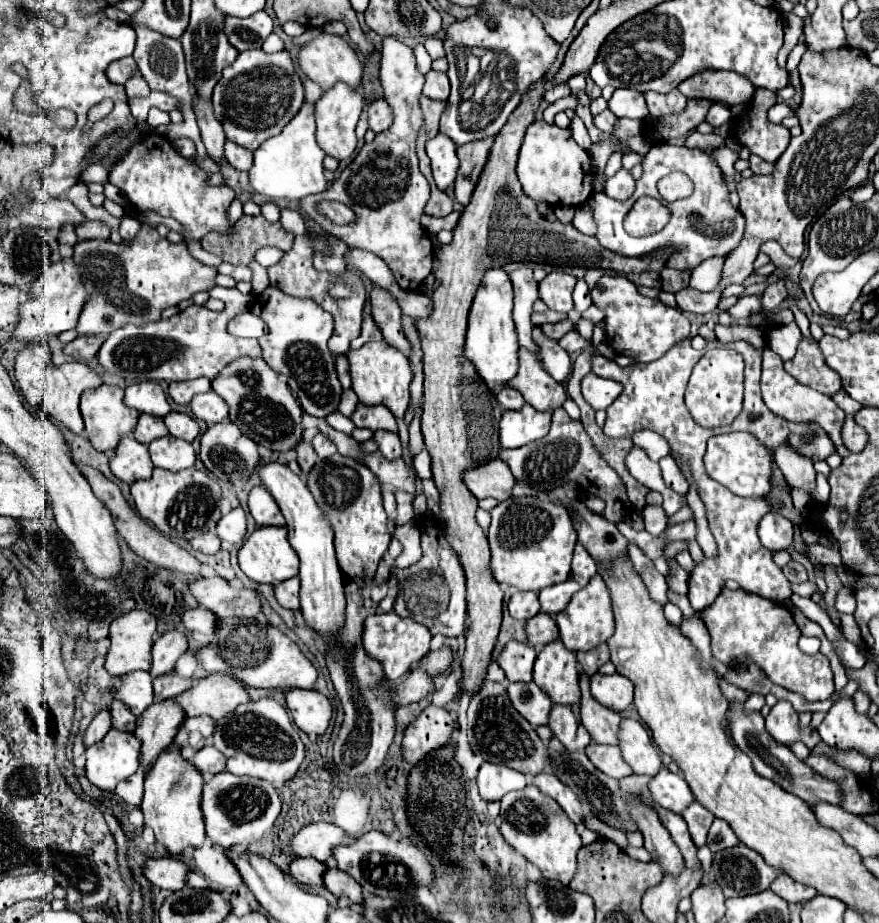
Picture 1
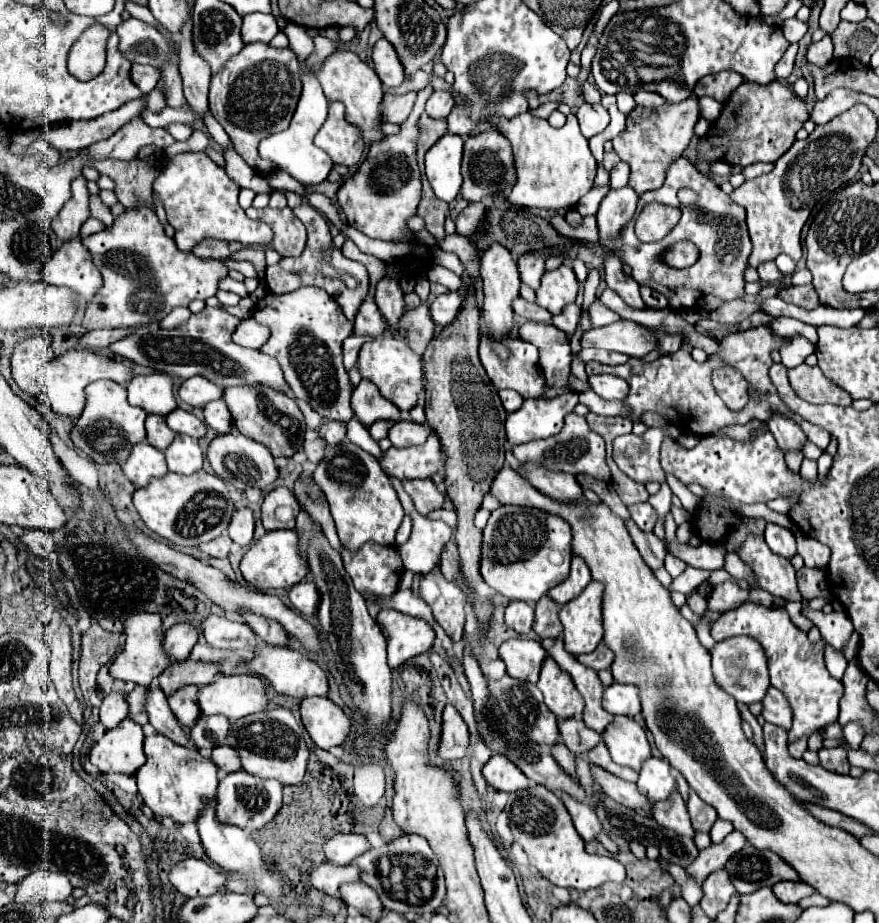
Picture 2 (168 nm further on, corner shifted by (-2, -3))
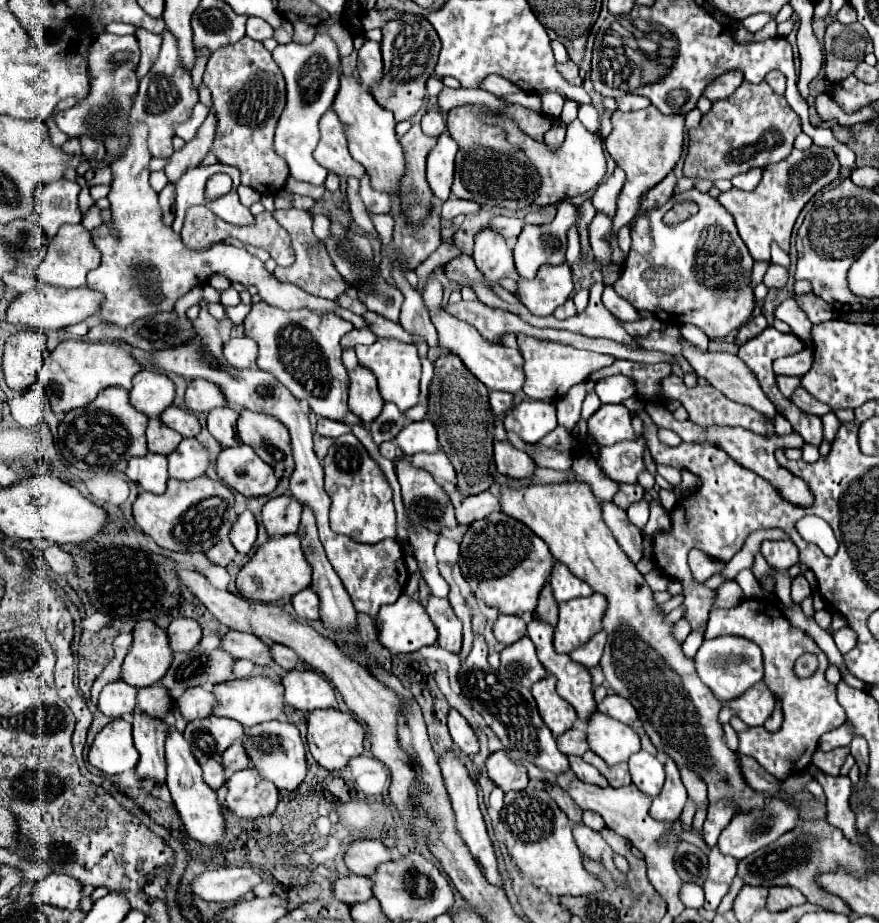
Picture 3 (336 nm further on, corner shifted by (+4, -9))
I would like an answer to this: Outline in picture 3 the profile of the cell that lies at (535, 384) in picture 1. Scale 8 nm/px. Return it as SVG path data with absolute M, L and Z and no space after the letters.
M428 280L420 292L422 300L424 300L424 306L432 318L432 324L436 326L438 330L438 340L440 340L440 346L444 346L450 354L456 354L460 356L460 360L464 362L464 366L488 388L488 390L504 390L504 392L510 392L510 394L516 394L522 390L522 384L524 384L524 358L518 350L512 350L512 348L506 348L506 346L496 346L496 344L490 344L486 342L478 330L474 326L470 326L468 322L448 314L442 306L442 284L438 280Z

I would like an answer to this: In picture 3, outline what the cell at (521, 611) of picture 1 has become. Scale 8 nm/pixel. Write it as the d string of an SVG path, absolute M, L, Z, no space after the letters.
M500 614L494 622L494 638L506 646L518 642L522 636L526 636L526 618L524 616L506 616Z

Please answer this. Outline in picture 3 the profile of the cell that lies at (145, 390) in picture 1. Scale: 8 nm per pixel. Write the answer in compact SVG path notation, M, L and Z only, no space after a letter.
M140 370L134 376L134 388L130 390L130 402L146 416L160 416L172 406L176 388L174 382L158 370Z

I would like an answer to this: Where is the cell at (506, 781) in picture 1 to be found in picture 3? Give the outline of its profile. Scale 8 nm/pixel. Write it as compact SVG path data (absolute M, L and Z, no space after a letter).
M509 750L494 752L488 758L486 768L488 768L488 776L504 792L508 792L508 790L524 790L528 786L528 782L530 782L528 770L511 758Z

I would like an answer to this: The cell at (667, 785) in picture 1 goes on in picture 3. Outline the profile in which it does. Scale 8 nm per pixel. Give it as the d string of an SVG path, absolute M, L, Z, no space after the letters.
M646 750L632 754L628 764L630 764L632 782L644 794L658 796L662 790L662 784L664 784L664 764L656 756L648 754Z

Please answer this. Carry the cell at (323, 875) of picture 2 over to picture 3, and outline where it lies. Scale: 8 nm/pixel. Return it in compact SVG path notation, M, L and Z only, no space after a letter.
M350 874L350 876L334 882L334 894L336 894L338 900L342 900L346 904L356 904L356 902L370 900L374 896L372 894L372 880L366 878L366 876Z

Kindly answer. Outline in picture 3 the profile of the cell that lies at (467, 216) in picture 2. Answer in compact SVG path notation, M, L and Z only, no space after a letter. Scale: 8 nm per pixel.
M498 216L498 218L492 218L492 222L490 222L490 228L498 230L504 238L516 238L522 232L522 226L524 226L522 218Z

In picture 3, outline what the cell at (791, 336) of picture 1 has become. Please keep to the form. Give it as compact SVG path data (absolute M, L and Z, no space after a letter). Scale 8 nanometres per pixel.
M806 348L798 354L792 356L784 356L784 358L776 358L774 362L774 374L782 374L782 376L804 376L812 366L812 350Z

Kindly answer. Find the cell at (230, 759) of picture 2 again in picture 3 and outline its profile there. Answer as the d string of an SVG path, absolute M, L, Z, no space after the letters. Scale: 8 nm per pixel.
M236 740L224 754L222 754L222 766L226 772L238 772L248 768L248 754L244 754L244 746L240 740Z

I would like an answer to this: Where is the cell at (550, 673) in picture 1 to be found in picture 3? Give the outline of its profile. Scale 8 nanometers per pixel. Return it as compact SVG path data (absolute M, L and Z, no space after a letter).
M548 674L544 680L536 682L532 686L532 696L538 704L538 712L544 720L544 724L550 728L550 732L554 736L564 734L566 730L570 730L576 722L576 710L558 696L556 692L556 678L552 678L552 674Z

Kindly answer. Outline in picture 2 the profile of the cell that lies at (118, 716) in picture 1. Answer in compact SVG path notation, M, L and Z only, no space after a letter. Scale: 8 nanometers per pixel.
M136 686L132 692L126 694L126 702L128 702L128 718L134 720L136 724L144 726L148 724L148 716L144 712L144 698L146 698L146 688Z

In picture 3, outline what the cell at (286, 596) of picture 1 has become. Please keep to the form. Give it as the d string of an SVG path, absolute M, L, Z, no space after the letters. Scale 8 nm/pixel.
M306 588L302 592L298 592L294 598L292 598L292 604L294 604L294 610L296 614L302 618L302 620L318 620L320 614L320 600L318 600L318 594L312 590L312 588Z

